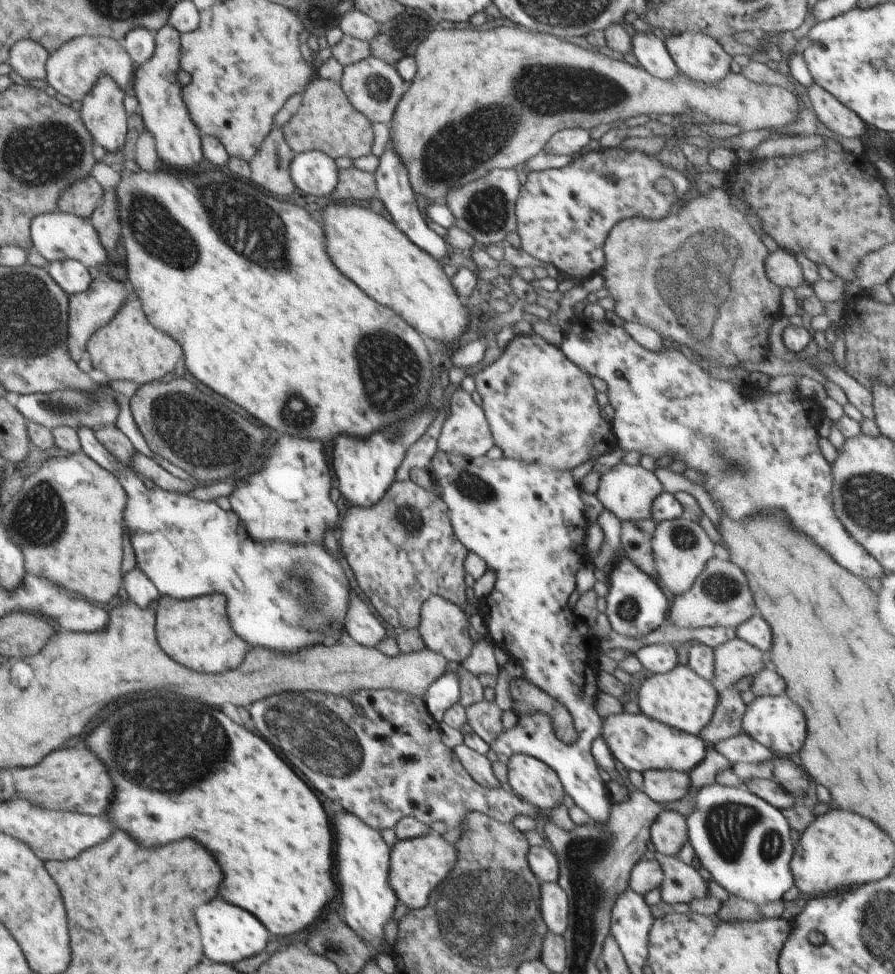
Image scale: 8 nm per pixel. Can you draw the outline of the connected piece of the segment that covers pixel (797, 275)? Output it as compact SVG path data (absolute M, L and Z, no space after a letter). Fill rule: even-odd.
M778 248L770 252L765 260L765 269L767 277L779 287L796 288L805 284L802 267L798 264L794 254L787 249Z

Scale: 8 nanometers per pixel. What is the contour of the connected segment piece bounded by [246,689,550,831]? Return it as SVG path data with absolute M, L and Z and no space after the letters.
M370 689L355 692L349 699L342 695L333 695L330 693L322 693L320 691L296 691L296 692L283 692L277 695L271 695L265 699L259 700L256 703L250 704L246 707L247 711L252 717L255 726L258 726L258 732L262 734L262 738L266 738L269 744L274 748L278 748L278 754L282 754L282 758L286 758L286 762L290 762L290 766L294 766L294 770L298 770L298 774L302 774L302 778L306 778L306 782L310 782L310 786L314 786L314 790L318 790L318 794L322 794L322 798L330 798L338 804L342 804L343 808L356 816L359 816L368 826L373 829L381 831L384 829L392 829L398 824L398 821L404 817L414 817L419 821L426 823L428 826L435 820L440 820L448 826L448 828L458 827L464 825L465 816L470 812L484 813L486 816L492 817L502 823L512 823L516 816L530 816L536 819L545 818L540 820L544 824L548 820L549 812L544 809L535 807L531 802L519 797L516 793L508 792L502 788L487 789L481 784L478 784L462 766L460 759L455 758L454 750L446 747L442 742L442 733L444 730L441 723L436 722L434 717L429 713L427 706L423 699L417 696L412 696L407 692L398 692L390 689Z

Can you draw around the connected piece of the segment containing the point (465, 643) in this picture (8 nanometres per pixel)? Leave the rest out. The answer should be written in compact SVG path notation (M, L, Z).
M430 595L430 598L421 604L419 610L417 629L422 640L428 649L445 656L452 666L461 665L473 647L472 639L468 635L469 618L466 618L462 609L438 595Z

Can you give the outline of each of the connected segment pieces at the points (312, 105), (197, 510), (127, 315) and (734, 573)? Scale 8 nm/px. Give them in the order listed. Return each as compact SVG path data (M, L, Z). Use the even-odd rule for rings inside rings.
M318 77L308 83L296 114L283 124L283 135L295 153L317 150L333 159L338 157L360 158L368 156L373 141L371 122L358 112L342 90L341 83Z
M79 427L76 431L81 450L94 462L113 474L126 491L127 501L123 510L123 528L132 545L135 564L154 583L162 595L182 600L202 594L226 594L228 616L232 628L251 646L258 645L279 653L297 653L309 646L341 641L344 634L349 586L339 561L334 560L322 543L259 543L246 532L238 515L222 510L216 501L200 501L189 495L165 491L159 486L147 488L138 473L120 462L106 450L95 437L95 431Z
M135 294L121 304L106 326L88 339L86 350L90 353L93 368L102 370L110 380L131 380L142 385L168 379L183 355L176 340L148 322Z
M721 553L706 563L705 569L698 575L692 588L679 594L669 611L670 617L665 623L683 629L723 627L736 630L758 613L746 576L740 568L732 564L730 558Z

